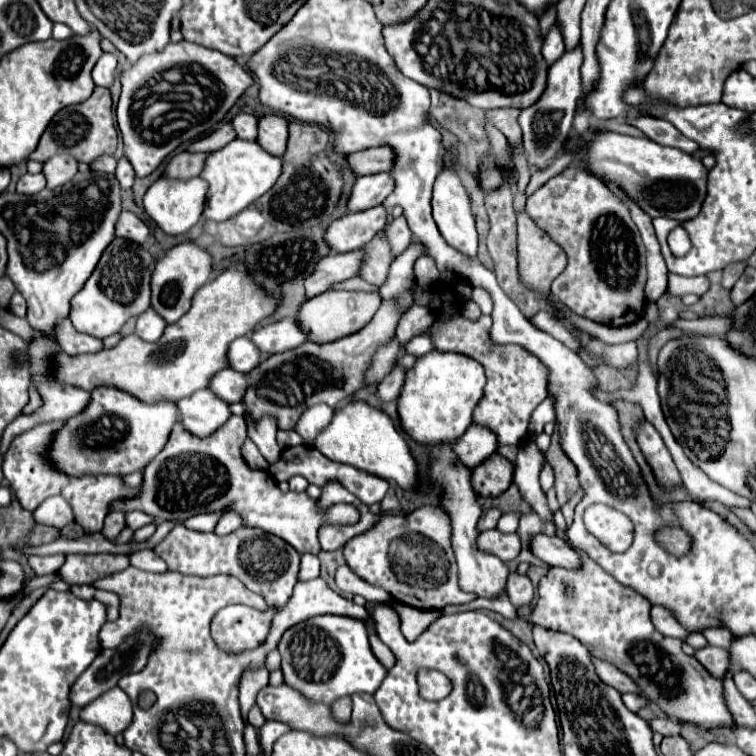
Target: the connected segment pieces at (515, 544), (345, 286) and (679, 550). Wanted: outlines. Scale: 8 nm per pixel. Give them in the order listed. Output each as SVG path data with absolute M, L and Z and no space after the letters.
M493 528L493 530L481 532L479 548L483 548L483 552L491 552L499 556L503 562L509 562L509 560L515 560L521 552L521 538L517 532L503 534L497 528Z
M351 278L351 280L345 280L343 284L335 284L333 290L365 290L365 292L375 292L379 288L369 284L369 282L365 282L363 278Z
M665 528L657 534L657 540L675 556L681 556L691 546L691 538L681 528Z

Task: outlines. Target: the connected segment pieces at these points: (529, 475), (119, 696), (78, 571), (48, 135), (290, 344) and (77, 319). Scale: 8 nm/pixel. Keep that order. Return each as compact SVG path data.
M525 440L519 446L513 480L519 486L521 496L531 504L531 508L539 516L543 516L545 520L553 522L553 516L551 516L551 512L547 508L547 502L545 502L545 494L539 486L539 472L543 468L543 464L545 464L545 458L543 458L541 450L535 446L535 442Z
M111 688L103 696L95 698L81 710L81 720L103 728L107 734L117 736L131 724L133 705L121 688Z
M67 554L59 574L71 586L93 584L103 576L125 570L127 566L129 556L125 554Z
M97 86L89 100L75 106L67 106L55 114L45 134L41 136L37 150L31 152L29 160L45 162L55 154L71 154L77 158L77 162L91 164L95 158L103 154L113 154L115 148L117 148L117 128L111 110L111 94L107 88Z
M283 318L273 324L261 326L253 332L251 340L257 344L261 352L285 352L303 342L307 342L307 332L299 326L297 318Z
M115 238L113 244L107 246L107 250L103 252L91 278L73 298L69 318L75 330L103 340L119 332L129 318L143 314L149 308L151 268L153 268L153 258L147 250L141 250L129 240Z

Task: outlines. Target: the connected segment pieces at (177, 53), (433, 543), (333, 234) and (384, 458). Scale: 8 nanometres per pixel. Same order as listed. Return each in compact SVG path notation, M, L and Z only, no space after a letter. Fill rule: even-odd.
M181 40L177 44L167 44L163 52L141 56L135 64L131 64L121 72L121 84L123 84L123 92L117 104L117 124L125 144L123 156L131 162L135 176L143 178L149 176L165 160L165 156L169 156L177 146L213 130L225 118L227 110L237 102L237 98L253 84L253 78L231 56ZM167 70L177 70L179 76L183 76L179 90L183 92L185 88L185 94L189 94L187 104L183 104L183 108L177 110L173 108L165 116L153 120L149 128L135 126L131 116L131 104L135 92L141 90L141 86L145 86L149 80L161 76Z
M421 506L405 516L385 514L371 532L357 536L343 546L343 558L359 578L387 590L397 602L421 610L441 610L445 606L469 604L477 598L475 594L463 592L457 584L455 556L449 538L447 514L437 506ZM389 550L399 550L393 554L393 562Z
M375 206L371 210L363 210L359 214L347 214L335 220L327 230L327 242L337 252L349 252L363 248L373 240L377 232L387 226L387 210L385 206Z
M353 400L347 402L347 406L337 408L329 426L325 426L323 432L319 432L313 440L313 448L317 448L333 462L351 464L359 470L391 480L405 490L417 488L417 464L403 436L397 432L393 420L383 410L363 400Z

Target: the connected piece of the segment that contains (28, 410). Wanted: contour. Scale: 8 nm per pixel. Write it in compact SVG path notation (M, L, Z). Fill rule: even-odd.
M31 384L29 386L29 402L23 408L23 414L33 414L37 408L41 408L43 406L43 398L41 398L41 394L37 392L37 388L35 388L35 384Z

